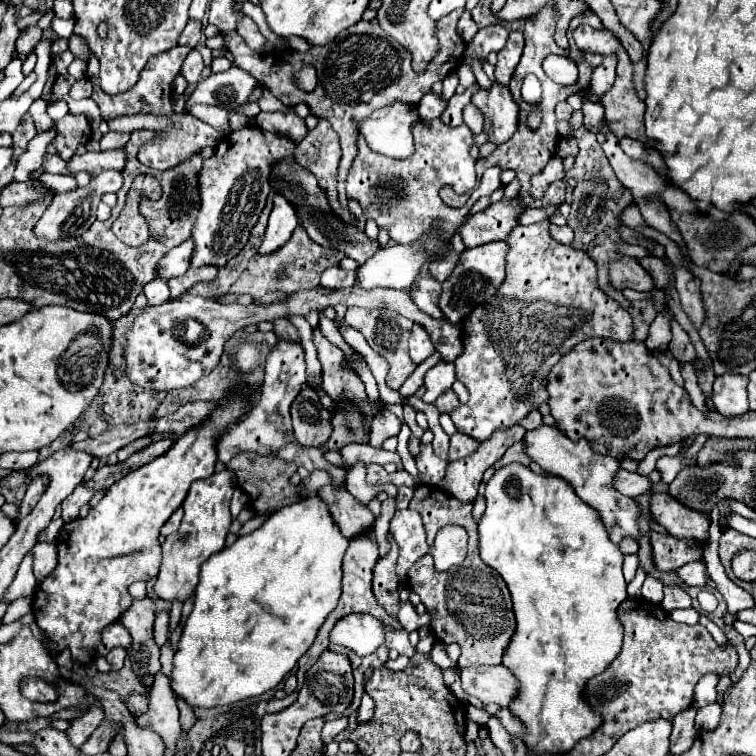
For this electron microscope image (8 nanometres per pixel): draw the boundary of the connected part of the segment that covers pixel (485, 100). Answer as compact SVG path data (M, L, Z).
M494 84L490 90L478 90L472 96L472 104L484 114L484 132L488 128L488 142L500 146L512 138L518 128L518 104L512 100L510 90L506 86Z

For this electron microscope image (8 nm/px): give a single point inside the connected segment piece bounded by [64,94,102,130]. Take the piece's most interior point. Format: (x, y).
(87, 107)

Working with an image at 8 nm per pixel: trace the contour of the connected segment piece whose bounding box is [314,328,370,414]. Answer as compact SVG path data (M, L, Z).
M314 328L314 346L318 350L318 360L322 362L322 388L332 400L352 398L356 404L362 404L362 412L370 414L370 406L364 404L366 392L362 380L356 372L346 368L344 354L340 348L330 344L318 328Z

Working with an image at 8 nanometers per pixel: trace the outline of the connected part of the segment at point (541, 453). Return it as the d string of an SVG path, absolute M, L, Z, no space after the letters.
M540 426L534 428L530 432L524 434L522 438L526 454L538 464L542 466L548 474L560 476L564 480L568 480L574 488L574 492L592 508L596 508L600 512L600 518L608 530L608 536L614 544L618 544L624 536L632 536L634 540L638 540L638 516L640 516L640 508L636 506L636 502L628 496L616 494L616 490L612 488L612 476L616 474L616 470L620 470L620 462L604 456L604 454L594 454L590 452L590 446L586 446L586 442L570 442L570 438L566 438L562 432L558 432L554 426Z

